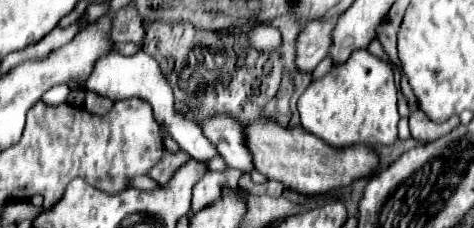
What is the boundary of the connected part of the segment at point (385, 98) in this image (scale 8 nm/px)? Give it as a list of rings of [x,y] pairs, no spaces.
[[[356,49],[352,57],[344,63],[334,67],[330,73],[326,73],[320,79],[312,79],[308,89],[298,99],[298,111],[300,111],[300,123],[302,127],[326,141],[332,147],[350,147],[350,145],[390,145],[398,137],[398,89],[394,81],[394,73],[390,65],[386,65],[382,59],[368,53],[368,49]]]

